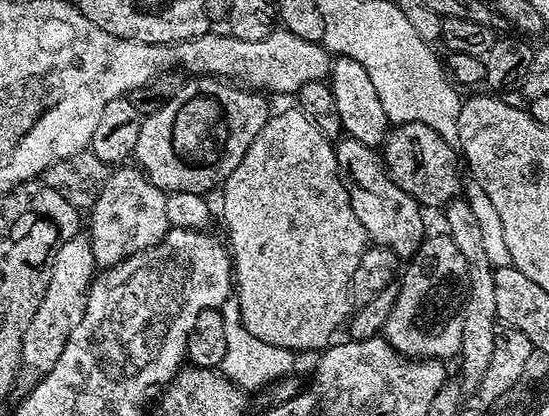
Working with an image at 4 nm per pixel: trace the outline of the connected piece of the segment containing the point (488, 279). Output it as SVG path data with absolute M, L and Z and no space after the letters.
M458 196L443 207L445 226L449 238L455 240L455 248L463 252L463 260L467 260L469 273L469 301L466 302L463 316L463 340L461 341L461 375L459 381L462 391L476 392L487 372L487 364L491 362L491 351L495 348L495 336L499 329L499 319L495 312L495 278L494 265L491 261L491 252L483 248L481 225L477 223L475 211L464 196Z

